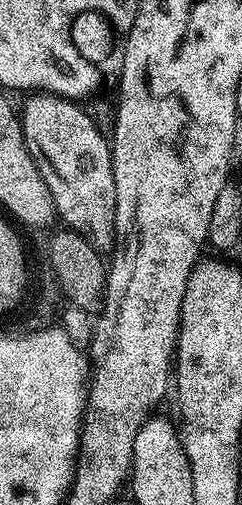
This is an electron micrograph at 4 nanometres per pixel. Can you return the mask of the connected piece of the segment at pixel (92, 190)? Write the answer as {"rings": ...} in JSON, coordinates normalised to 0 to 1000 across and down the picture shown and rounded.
{"rings":[[[174,178],[107,190],[120,192],[107,194],[103,208],[83,208],[79,214],[103,287],[178,360],[194,360],[194,376],[211,376],[219,402],[244,412],[269,444],[355,473],[409,501],[446,501],[471,489],[483,465],[483,402],[455,279],[409,261],[331,204]]]}

